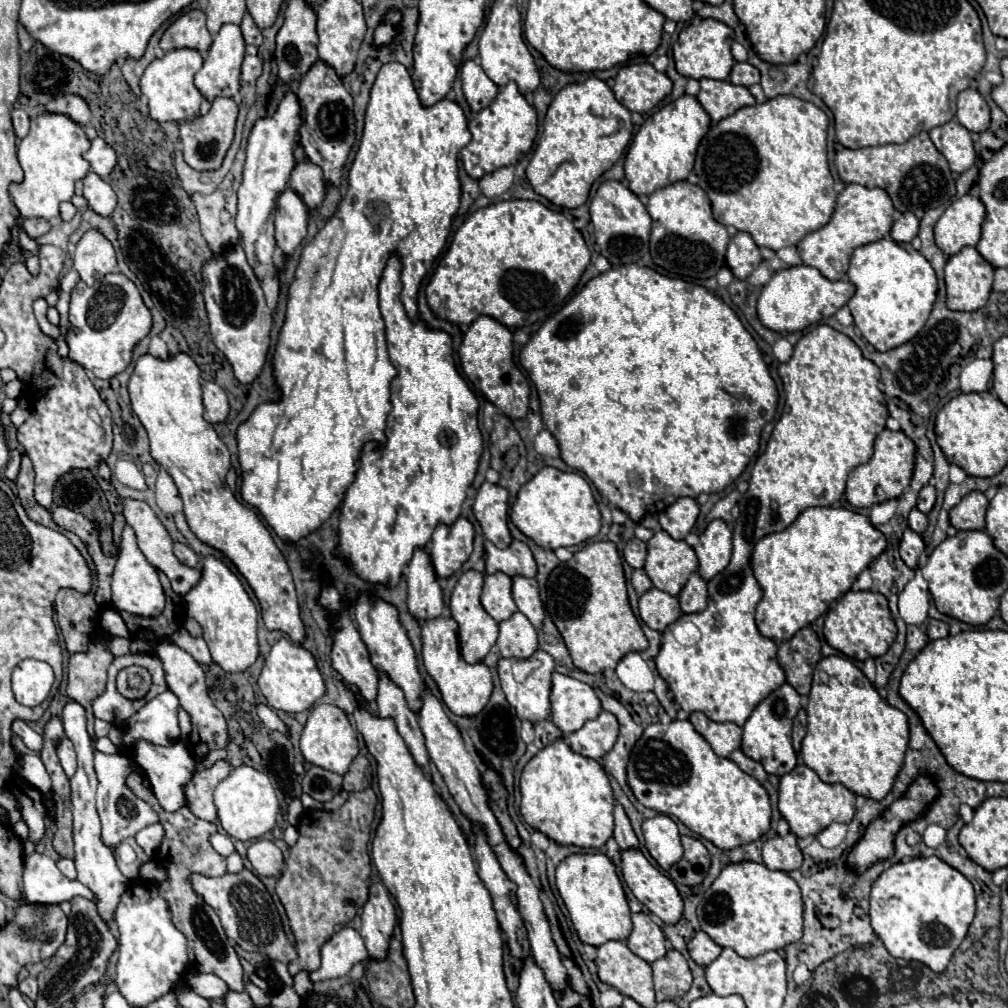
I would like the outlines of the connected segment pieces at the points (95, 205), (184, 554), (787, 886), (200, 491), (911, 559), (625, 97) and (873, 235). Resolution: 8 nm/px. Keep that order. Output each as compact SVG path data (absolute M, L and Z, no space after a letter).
M90 172L84 178L84 198L88 200L88 206L104 218L112 216L112 212L116 208L116 194L114 194L112 186L94 172Z
M174 544L174 554L176 554L176 558L184 564L184 566L188 566L188 568L198 568L198 564L200 564L200 558L194 554L194 550L190 548L190 546L186 546L186 544Z
M738 862L722 868L714 884L704 892L698 904L700 928L722 948L732 948L742 958L756 958L770 950L782 950L802 938L802 896L798 884L780 870L770 870L756 862Z
M178 352L166 360L152 354L142 354L130 376L128 394L132 412L140 418L148 432L152 458L172 476L180 492L190 530L204 544L218 548L236 564L260 602L266 628L282 630L300 644L304 640L304 624L300 620L292 574L258 514L242 506L224 482L226 472L230 470L230 452L218 438L212 424L204 420L204 406L200 400L200 368L196 362L184 352Z
M910 528L904 530L904 536L900 540L900 556L910 568L918 568L918 556L924 550L924 540L920 534L912 532Z
M632 64L620 68L612 90L624 108L646 114L672 92L672 82L666 74L656 72L652 64Z
M848 184L836 200L836 210L826 226L810 232L798 244L798 254L806 266L818 268L828 280L846 280L848 260L858 246L878 242L890 234L894 206L890 196L882 188L864 188L860 184Z

